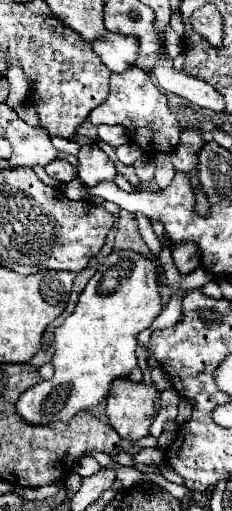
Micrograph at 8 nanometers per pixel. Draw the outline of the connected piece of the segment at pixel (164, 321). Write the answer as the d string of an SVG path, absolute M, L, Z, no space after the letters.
M176 295L176 297L162 309L162 313L152 321L150 329L156 331L156 329L170 327L170 325L174 325L174 323L180 319L180 315L182 315L182 307L180 307L180 297Z

